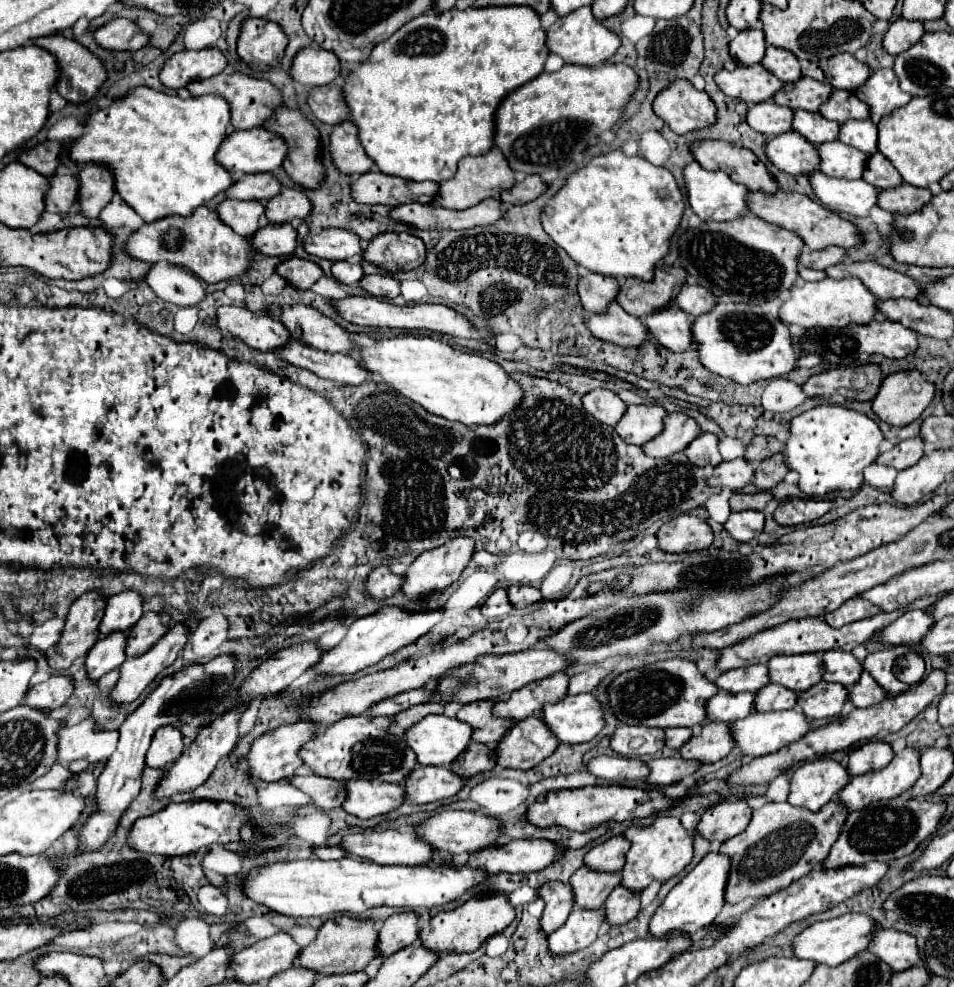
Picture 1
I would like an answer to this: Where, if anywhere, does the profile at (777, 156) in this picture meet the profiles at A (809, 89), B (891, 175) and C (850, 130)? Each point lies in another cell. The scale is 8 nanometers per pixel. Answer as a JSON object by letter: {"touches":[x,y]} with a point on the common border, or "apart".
{"A":"apart","B":"apart","C":"apart"}

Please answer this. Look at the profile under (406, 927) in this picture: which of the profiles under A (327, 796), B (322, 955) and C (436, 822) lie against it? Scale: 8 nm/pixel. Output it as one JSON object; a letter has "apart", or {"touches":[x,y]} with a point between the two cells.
{"A":"apart","B":{"touches":[378,943]},"C":"apart"}

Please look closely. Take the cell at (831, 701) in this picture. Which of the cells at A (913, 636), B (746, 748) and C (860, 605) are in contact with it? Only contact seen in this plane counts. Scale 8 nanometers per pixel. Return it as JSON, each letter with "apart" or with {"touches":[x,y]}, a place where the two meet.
{"A":"apart","B":{"touches":[803,713]},"C":"apart"}

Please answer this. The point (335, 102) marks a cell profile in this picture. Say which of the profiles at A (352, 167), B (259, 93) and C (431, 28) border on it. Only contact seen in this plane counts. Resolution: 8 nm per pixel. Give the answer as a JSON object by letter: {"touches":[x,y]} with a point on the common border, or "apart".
{"A":{"touches":[339,122]},"B":"apart","C":{"touches":[343,100]}}

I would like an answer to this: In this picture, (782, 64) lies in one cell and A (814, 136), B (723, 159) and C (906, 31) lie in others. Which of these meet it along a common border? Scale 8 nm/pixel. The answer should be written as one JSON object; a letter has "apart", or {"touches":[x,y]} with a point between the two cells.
{"A":"apart","B":"apart","C":"apart"}

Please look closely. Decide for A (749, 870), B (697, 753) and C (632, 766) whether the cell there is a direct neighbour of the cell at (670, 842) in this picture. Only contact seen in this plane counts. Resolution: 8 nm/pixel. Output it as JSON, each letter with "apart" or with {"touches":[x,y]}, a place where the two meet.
{"A":"apart","B":"apart","C":"apart"}

